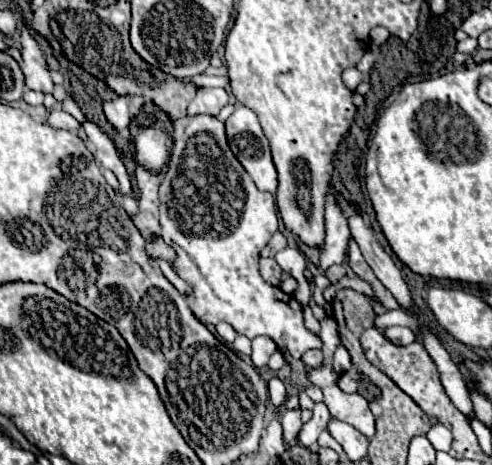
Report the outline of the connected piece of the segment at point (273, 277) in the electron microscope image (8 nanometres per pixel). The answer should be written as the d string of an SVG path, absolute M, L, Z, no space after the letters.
M262 257L260 259L260 275L270 283L270 285L280 285L280 275L282 275L282 269L280 265L272 259L272 257Z

